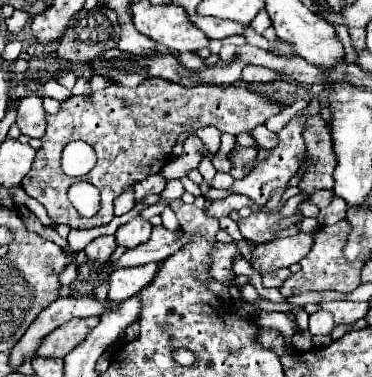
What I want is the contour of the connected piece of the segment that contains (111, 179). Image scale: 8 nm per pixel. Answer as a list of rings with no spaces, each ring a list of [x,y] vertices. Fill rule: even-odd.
[[[150,77],[138,89],[112,87],[90,95],[72,95],[62,103],[58,115],[48,115],[48,129],[42,137],[42,147],[36,153],[32,171],[22,181],[22,189],[44,205],[56,225],[66,223],[72,229],[94,229],[114,219],[112,201],[122,193],[124,187],[162,171],[162,167],[170,161],[172,147],[180,133],[214,125],[222,133],[238,135],[264,125],[270,117],[278,115],[284,109],[284,103],[268,99],[266,95],[244,85],[184,87],[158,77]],[[74,139],[90,143],[98,157],[96,167],[80,177],[80,181],[88,181],[100,189],[100,211],[94,217],[82,217],[66,197],[68,187],[76,183],[76,179],[68,177],[62,171],[60,155],[64,145]]]

